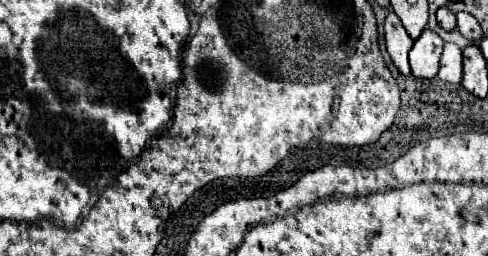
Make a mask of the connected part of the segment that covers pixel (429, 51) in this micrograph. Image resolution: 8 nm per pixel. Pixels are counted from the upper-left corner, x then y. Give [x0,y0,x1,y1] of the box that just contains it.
[410,29,442,79]

